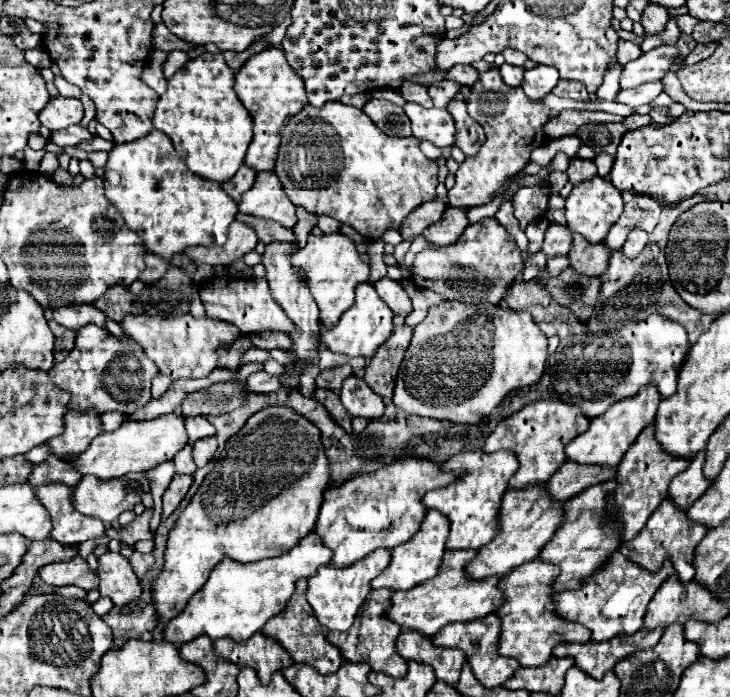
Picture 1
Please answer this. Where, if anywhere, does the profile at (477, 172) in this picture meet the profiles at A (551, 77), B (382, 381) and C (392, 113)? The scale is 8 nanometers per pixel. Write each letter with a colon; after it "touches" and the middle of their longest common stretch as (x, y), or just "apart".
A: touches (526, 94)
B: apart
C: apart

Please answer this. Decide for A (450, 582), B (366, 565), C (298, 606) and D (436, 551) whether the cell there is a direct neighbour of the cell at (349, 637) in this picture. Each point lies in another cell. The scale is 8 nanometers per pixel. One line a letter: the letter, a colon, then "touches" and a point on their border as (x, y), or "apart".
A: touches (388, 610)
B: touches (355, 617)
C: touches (335, 645)
D: touches (382, 588)

